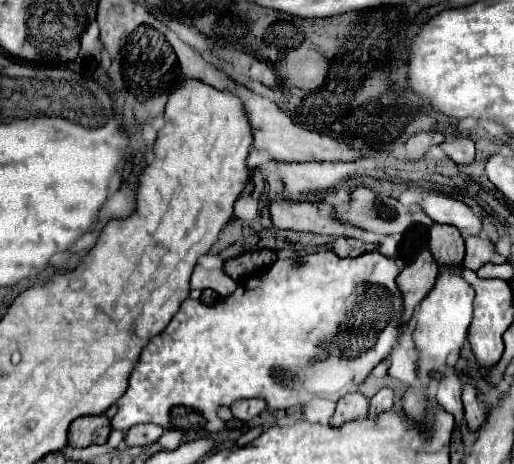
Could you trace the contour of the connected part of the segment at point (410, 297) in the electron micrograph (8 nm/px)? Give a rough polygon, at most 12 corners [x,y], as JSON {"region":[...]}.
{"region":[[423,250],[397,276],[401,324],[435,286],[439,264]]}

